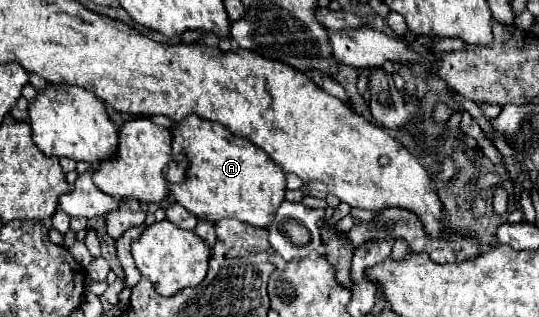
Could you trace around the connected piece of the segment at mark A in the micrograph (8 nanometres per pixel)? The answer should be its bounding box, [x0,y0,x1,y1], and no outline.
[171,116,285,228]

